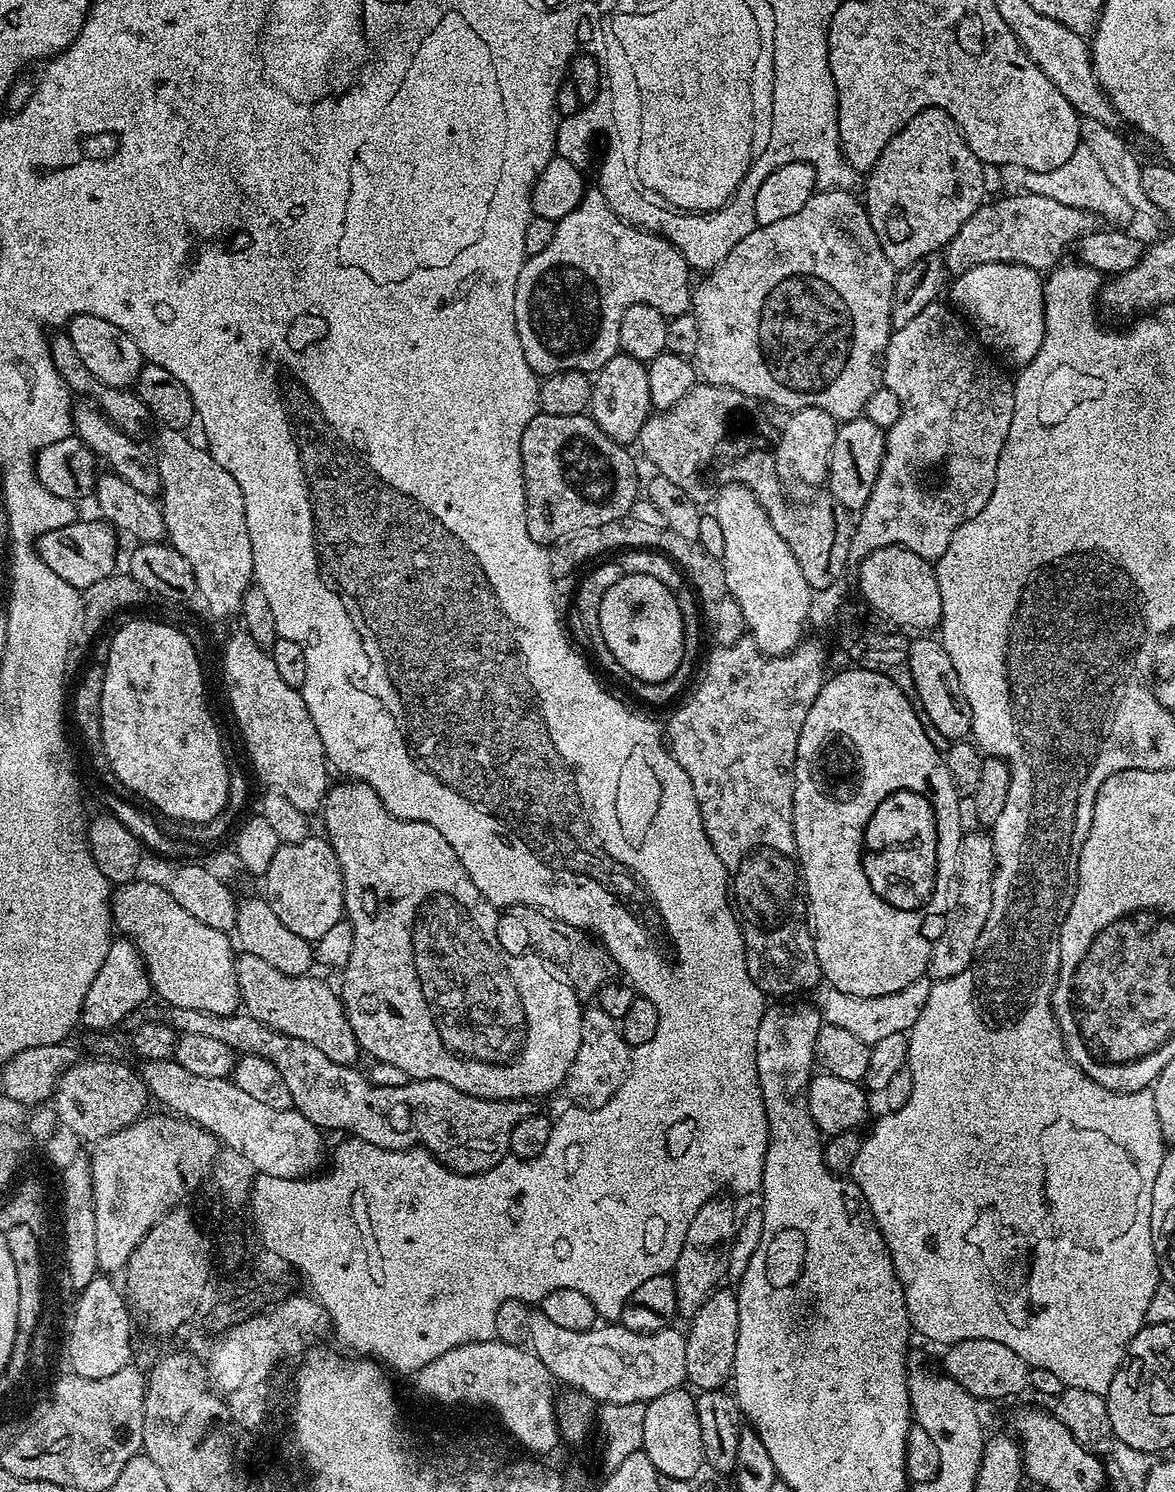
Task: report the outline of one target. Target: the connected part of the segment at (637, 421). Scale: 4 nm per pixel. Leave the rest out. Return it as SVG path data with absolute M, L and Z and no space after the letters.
M618 354L606 362L592 380L592 421L614 442L628 446L639 441L643 424L654 412L650 402L650 381L646 379L647 363L633 356Z

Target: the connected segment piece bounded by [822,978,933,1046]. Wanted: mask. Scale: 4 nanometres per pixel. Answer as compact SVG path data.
M921 978L910 982L902 990L894 994L882 994L874 998L862 998L854 994L842 994L842 990L828 986L823 989L822 1003L823 1023L842 1026L842 1030L850 1030L854 1038L862 1038L869 1046L878 1043L881 1038L899 1032L907 1033L914 1022L918 1022L918 1014L922 1014L922 1006L926 1006L926 998L930 994L933 981Z

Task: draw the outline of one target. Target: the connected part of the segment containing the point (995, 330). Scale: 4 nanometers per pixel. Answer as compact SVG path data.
M983 264L966 270L951 282L951 303L985 349L997 357L1000 355L1008 364L1023 366L1030 363L1038 354L1044 337L1044 280L1041 273L1021 264Z

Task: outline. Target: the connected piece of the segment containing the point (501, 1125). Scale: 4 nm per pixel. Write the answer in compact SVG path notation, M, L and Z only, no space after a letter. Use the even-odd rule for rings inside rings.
M173 1004L161 1009L159 1023L168 1025L180 1036L199 1034L201 1038L215 1038L231 1048L233 1053L266 1058L266 1062L270 1062L270 1066L274 1066L274 1070L278 1070L278 1074L286 1078L292 1107L301 1112L315 1128L344 1132L340 1134L347 1134L357 1140L365 1140L367 1144L395 1152L422 1147L444 1167L463 1176L482 1174L502 1163L509 1155L511 1135L515 1126L527 1116L538 1112L535 1099L479 1100L477 1096L450 1086L450 1082L409 1079L407 1084L373 1084L365 1073L363 1076L359 1072L359 1067L334 1062L326 1058L326 1054L322 1054L318 1046L302 1042L302 1038L290 1038L290 1034L282 1034L240 1010L233 1012L231 1016L219 1016L206 1010L190 1010Z

